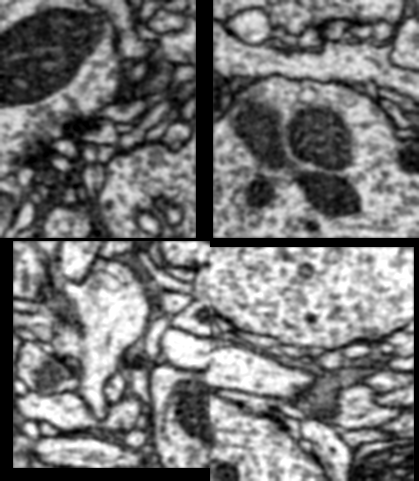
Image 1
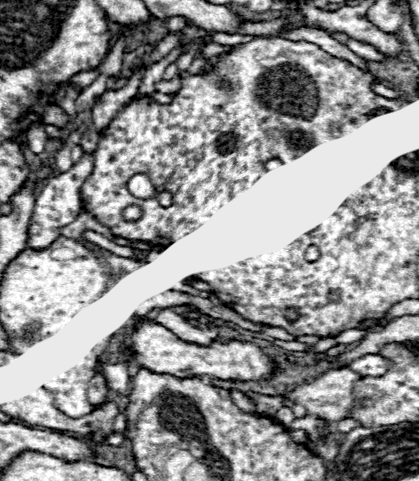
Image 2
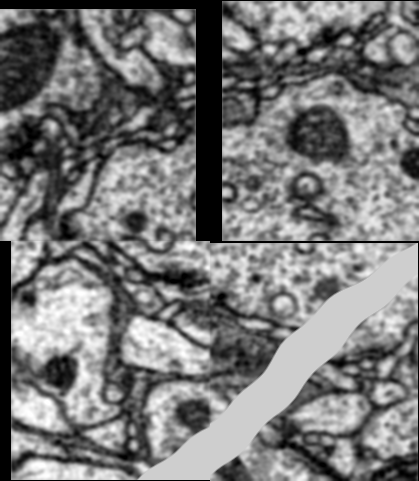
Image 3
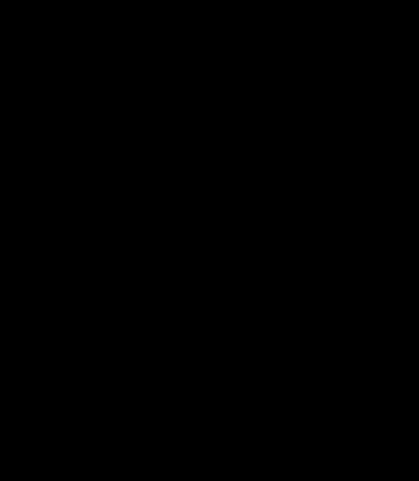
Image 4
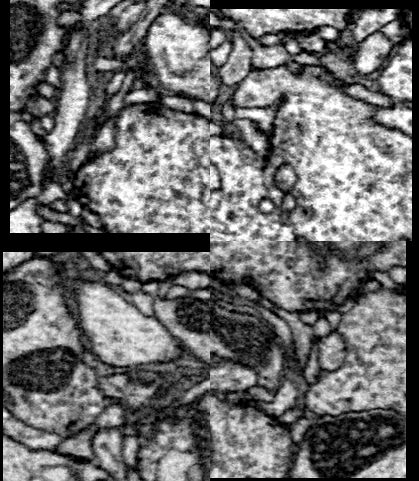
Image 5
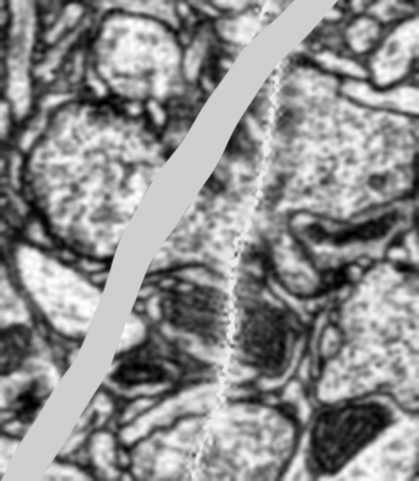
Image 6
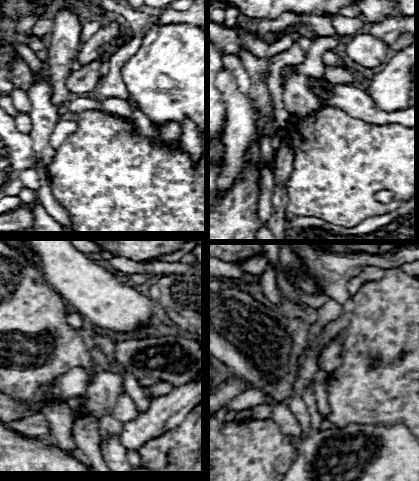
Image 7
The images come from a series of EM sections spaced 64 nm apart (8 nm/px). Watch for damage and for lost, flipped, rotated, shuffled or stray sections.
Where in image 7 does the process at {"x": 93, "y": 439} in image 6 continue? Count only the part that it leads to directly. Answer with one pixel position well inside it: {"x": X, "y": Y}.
{"x": 115, "y": 455}

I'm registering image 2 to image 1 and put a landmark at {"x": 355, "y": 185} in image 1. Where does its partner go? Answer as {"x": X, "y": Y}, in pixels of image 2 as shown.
{"x": 322, "y": 135}

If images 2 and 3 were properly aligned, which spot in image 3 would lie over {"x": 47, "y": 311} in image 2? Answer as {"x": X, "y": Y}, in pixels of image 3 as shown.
{"x": 71, "y": 343}

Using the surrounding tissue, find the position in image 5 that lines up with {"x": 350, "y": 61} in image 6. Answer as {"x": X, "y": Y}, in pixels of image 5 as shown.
{"x": 356, "y": 84}

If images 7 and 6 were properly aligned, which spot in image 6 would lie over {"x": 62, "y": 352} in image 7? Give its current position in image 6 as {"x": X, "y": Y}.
{"x": 27, "y": 356}

